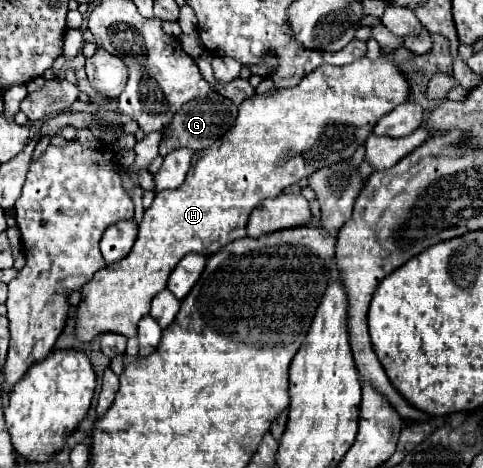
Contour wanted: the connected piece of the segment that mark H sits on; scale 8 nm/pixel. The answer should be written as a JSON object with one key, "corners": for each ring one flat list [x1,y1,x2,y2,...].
{"corners":[[383,54,371,62,369,58,357,58,357,62,349,64,349,66,319,66,313,74,307,74,297,86,293,88,273,88,265,94,253,94,253,98,247,98,241,106,239,106,239,116,237,116,237,122,235,126,221,138,221,142,215,142,213,146,193,154,193,162,191,162,191,168,189,168,189,174,187,174,187,180,183,182,183,186,175,188,175,190,165,190,165,192,157,192,155,194,155,200,153,204,145,210,143,214,143,220,141,220,141,234,137,236,135,240,135,246,133,250,127,254,127,258,119,260,117,264,107,264,105,268,101,268,95,278,91,282,87,282,83,288,81,288,81,302,77,306,77,322,75,322,75,336,81,340,81,342,91,342,97,334,107,334,107,332,113,332,113,334,123,334,123,336,137,336,137,324,141,320,141,316,149,314,149,306,151,306,151,300,155,294,159,294,161,290,165,290,167,286,167,278,169,274,173,272,173,268,177,266,177,262,189,254,189,252,199,252,199,254,205,254,205,256,211,256,215,254,217,250,221,250,221,246,237,240,237,238,243,238,247,236,245,232,245,224,247,224,247,218,249,218,249,212,265,198,275,198,279,196,287,186,291,184,297,184,301,178,307,178,309,174,313,174,313,170,319,170,321,166,331,166,333,162,339,162,343,158,349,158,355,154,357,146,361,142,365,142,365,138,369,136,369,132,373,130,373,126,377,124,377,120,381,116,385,116,387,112,391,112,395,106,407,102,407,94,409,94,409,84,407,80,403,78,403,74,397,70,395,62,391,60,391,54]]}

